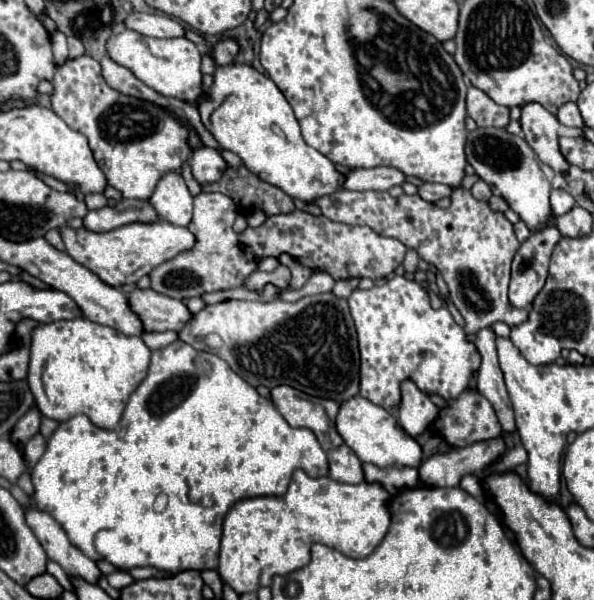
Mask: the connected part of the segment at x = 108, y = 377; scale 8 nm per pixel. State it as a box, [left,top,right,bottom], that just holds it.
[29,317,151,429]

